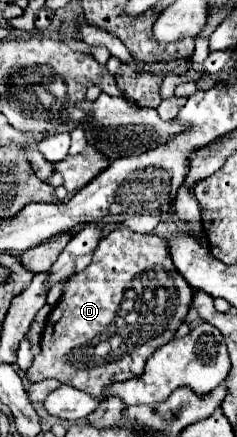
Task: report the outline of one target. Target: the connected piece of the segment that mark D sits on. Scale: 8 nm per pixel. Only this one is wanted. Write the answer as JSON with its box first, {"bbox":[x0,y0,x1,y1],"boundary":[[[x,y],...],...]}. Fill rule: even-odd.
{"bbox":[26,230,192,396],"boundary":[[[112,230],[112,232],[98,244],[98,248],[96,248],[96,252],[94,252],[94,258],[92,258],[92,262],[86,266],[86,270],[74,274],[74,276],[68,280],[68,284],[66,284],[66,288],[64,288],[64,292],[62,292],[60,302],[58,302],[58,304],[54,306],[54,310],[52,310],[52,312],[60,312],[60,314],[56,314],[56,316],[62,316],[62,318],[60,318],[56,324],[50,324],[50,322],[46,324],[46,328],[44,328],[44,332],[42,332],[42,340],[40,340],[42,352],[40,352],[40,356],[34,358],[32,366],[30,366],[28,372],[26,372],[26,378],[28,378],[30,382],[40,382],[40,380],[56,378],[56,380],[60,380],[62,384],[68,384],[68,386],[72,386],[72,388],[76,388],[76,390],[82,390],[82,392],[92,394],[92,396],[100,396],[102,390],[104,390],[108,384],[112,384],[112,382],[122,382],[122,380],[130,380],[130,378],[136,378],[136,376],[140,376],[140,374],[144,372],[146,360],[148,360],[160,346],[164,346],[166,342],[170,342],[172,336],[174,336],[174,332],[178,330],[178,326],[184,322],[184,318],[186,318],[186,314],[188,314],[188,308],[190,308],[190,300],[192,300],[192,288],[190,288],[190,284],[178,274],[178,270],[174,270],[174,264],[172,264],[172,260],[170,260],[168,246],[166,246],[166,240],[164,240],[164,238],[152,236],[152,234],[136,234],[136,232],[132,232],[132,230]],[[128,290],[136,294],[136,300],[132,300],[130,304],[126,302]],[[106,330],[108,330],[108,338],[98,340],[98,336],[102,336]]]}

